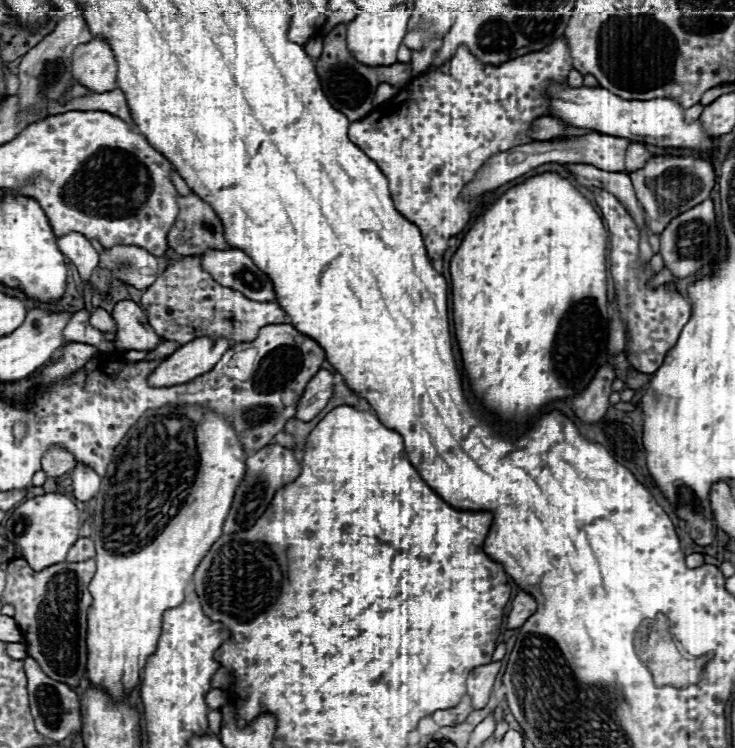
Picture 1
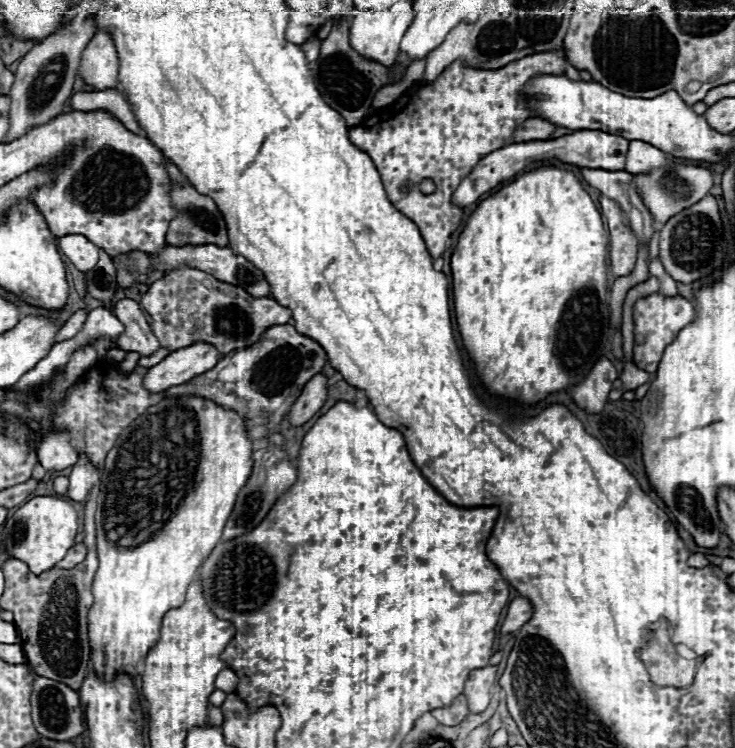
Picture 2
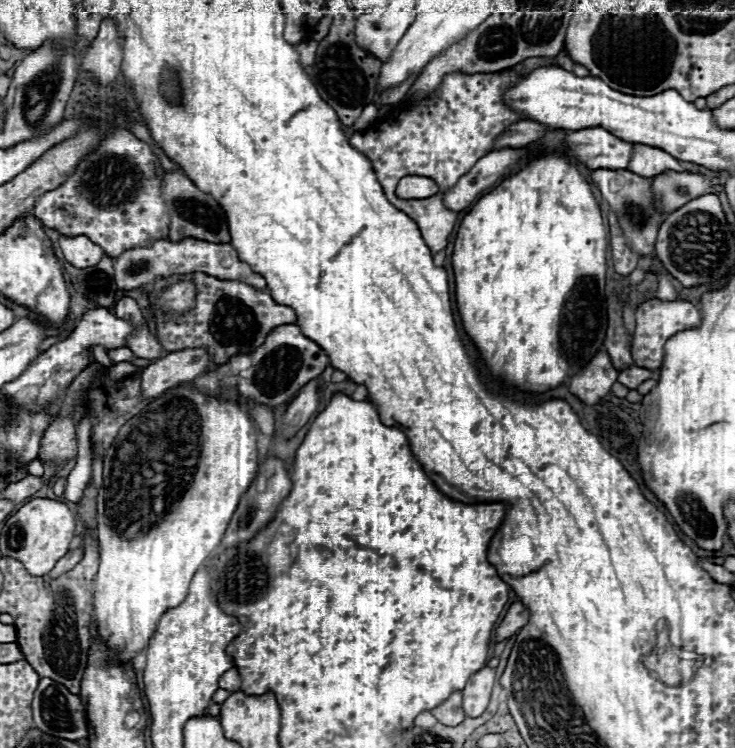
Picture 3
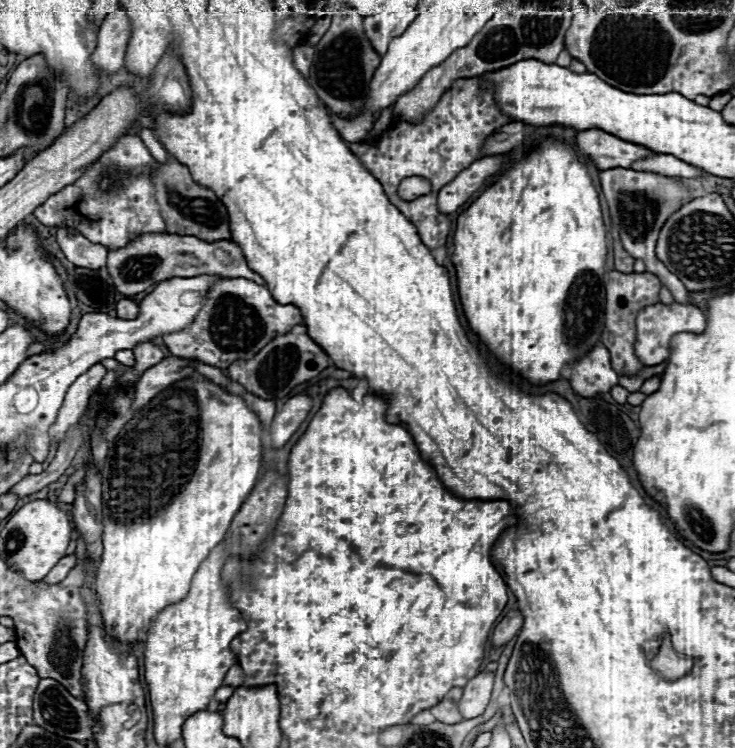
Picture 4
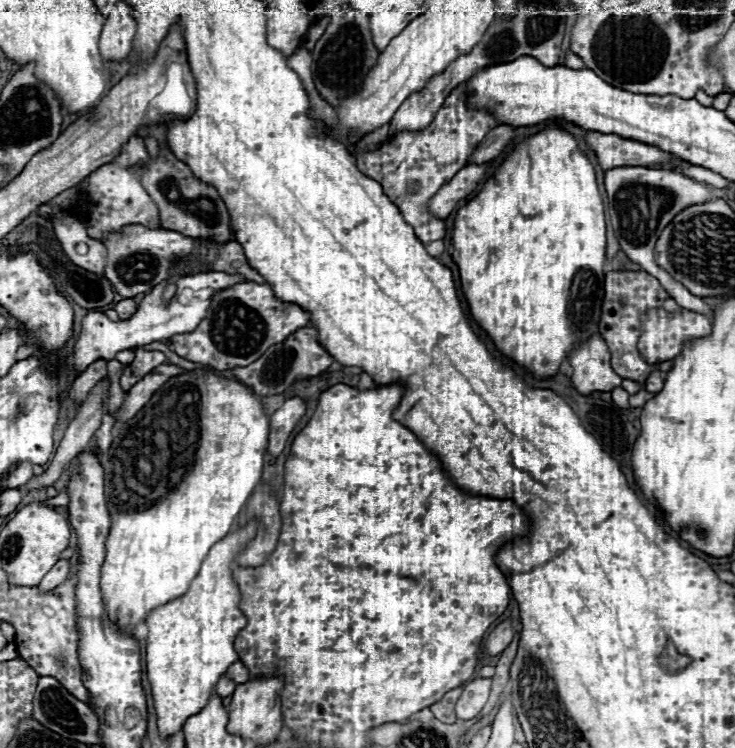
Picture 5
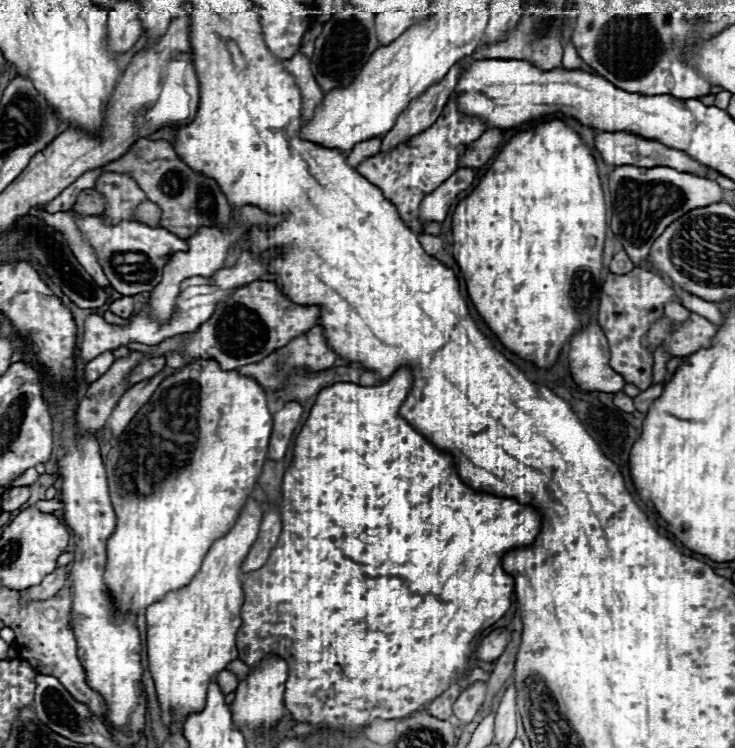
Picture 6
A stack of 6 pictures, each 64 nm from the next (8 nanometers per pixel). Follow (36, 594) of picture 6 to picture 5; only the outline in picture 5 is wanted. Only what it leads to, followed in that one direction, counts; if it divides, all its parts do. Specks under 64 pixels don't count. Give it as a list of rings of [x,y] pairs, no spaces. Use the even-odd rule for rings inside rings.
[[[58,560],[58,564],[42,578],[42,582],[38,584],[38,590],[40,592],[54,590],[56,586],[60,586],[68,578],[68,572],[70,572],[70,562],[68,560]]]

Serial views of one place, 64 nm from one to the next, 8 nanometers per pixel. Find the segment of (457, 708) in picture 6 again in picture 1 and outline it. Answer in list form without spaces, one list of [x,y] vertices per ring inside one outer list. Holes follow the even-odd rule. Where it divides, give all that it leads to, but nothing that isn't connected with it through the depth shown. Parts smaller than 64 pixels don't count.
[[[492,662],[486,666],[478,666],[470,672],[466,680],[466,688],[468,688],[468,696],[472,698],[474,710],[482,710],[488,704],[498,670],[500,670],[500,662]]]

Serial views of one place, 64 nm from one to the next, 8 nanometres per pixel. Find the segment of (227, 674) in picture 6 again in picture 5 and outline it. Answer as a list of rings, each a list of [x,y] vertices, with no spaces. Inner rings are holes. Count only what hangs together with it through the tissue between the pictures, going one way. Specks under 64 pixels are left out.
[[[226,674],[218,680],[218,684],[216,684],[216,694],[220,696],[220,698],[226,698],[226,696],[230,696],[232,692],[234,692],[234,688],[236,688],[236,682],[234,680],[230,680]]]

